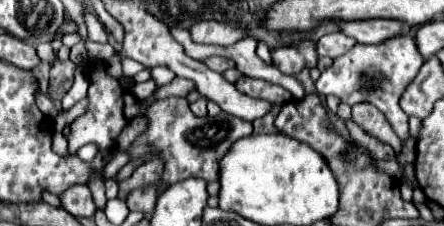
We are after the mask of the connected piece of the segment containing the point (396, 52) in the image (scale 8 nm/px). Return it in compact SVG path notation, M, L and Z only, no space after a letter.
M409 35L389 39L379 45L357 43L353 49L349 49L341 57L337 57L333 61L333 65L321 73L315 87L317 87L319 95L323 95L323 97L335 95L341 101L345 101L347 105L357 105L357 103L375 105L385 115L385 119L391 123L397 137L401 141L405 141L405 139L409 139L409 125L407 125L407 115L399 107L399 97L417 77L423 63L425 63L425 59L421 57L421 53L417 49L415 39Z

